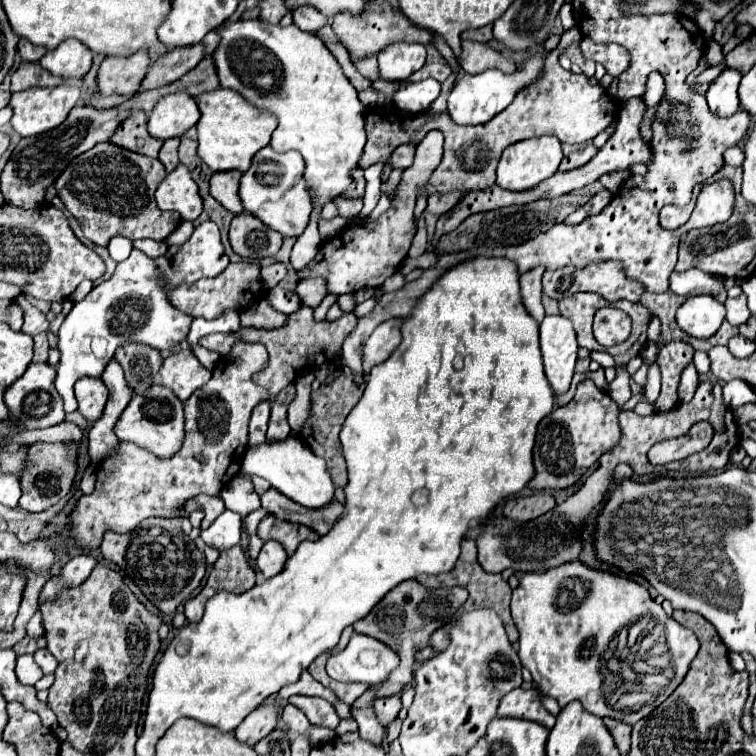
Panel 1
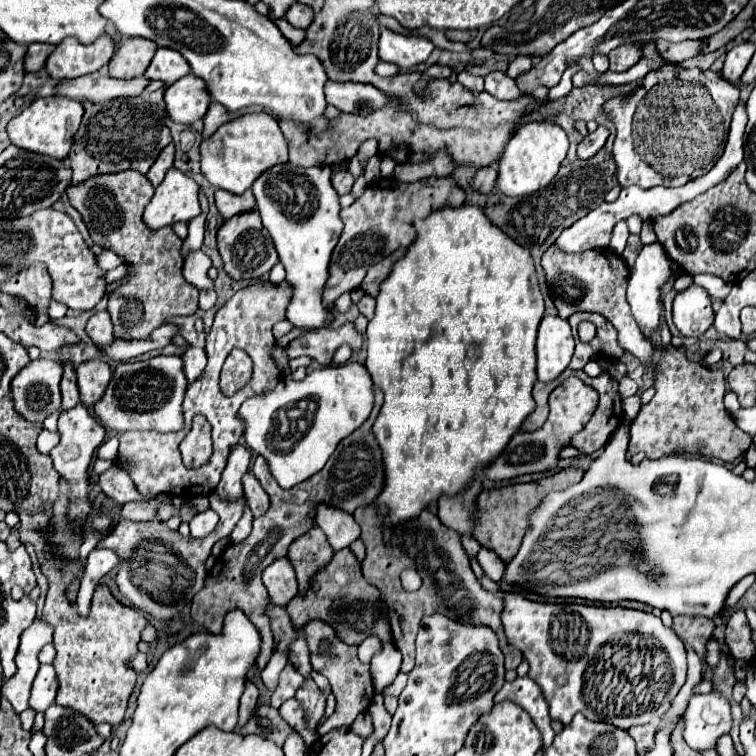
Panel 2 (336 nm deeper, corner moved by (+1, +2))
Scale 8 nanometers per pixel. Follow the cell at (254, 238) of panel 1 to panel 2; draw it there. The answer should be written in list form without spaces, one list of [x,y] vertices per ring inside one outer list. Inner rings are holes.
[[[257,209],[247,211],[247,213],[239,213],[239,215],[227,219],[221,225],[221,229],[217,231],[217,249],[219,249],[221,259],[225,263],[225,271],[235,281],[239,281],[239,279],[261,279],[279,261],[275,245],[273,245],[271,237],[267,235],[267,231],[263,229],[263,223],[261,223]]]

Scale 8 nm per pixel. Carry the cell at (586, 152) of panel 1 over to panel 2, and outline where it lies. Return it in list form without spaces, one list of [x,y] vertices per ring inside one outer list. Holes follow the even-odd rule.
[[[599,125],[589,137],[585,137],[585,139],[579,143],[579,147],[577,147],[577,157],[579,157],[579,159],[589,159],[589,157],[593,157],[593,155],[605,145],[607,137],[609,137],[607,127]]]

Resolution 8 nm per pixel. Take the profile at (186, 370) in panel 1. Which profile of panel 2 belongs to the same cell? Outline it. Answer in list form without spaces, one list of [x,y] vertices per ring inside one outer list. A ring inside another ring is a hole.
[[[189,347],[183,355],[183,371],[187,375],[187,381],[193,383],[203,371],[205,371],[205,365],[207,365],[207,353],[205,349],[201,347]]]

